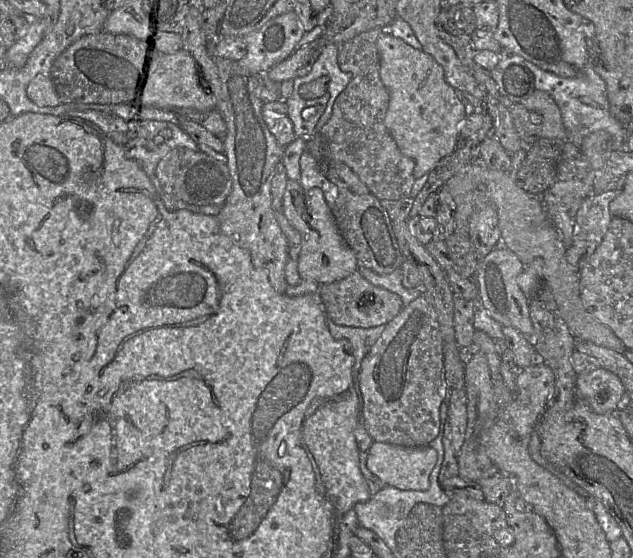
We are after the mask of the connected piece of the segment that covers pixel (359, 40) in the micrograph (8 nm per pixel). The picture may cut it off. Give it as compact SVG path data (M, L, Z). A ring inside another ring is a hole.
M375 28L362 32L339 45L338 65L343 72L352 74L352 79L346 88L339 94L333 105L330 119L307 140L307 150L322 166L325 171L326 166L334 163L344 163L349 166L368 187L370 193L379 200L398 200L409 196L415 178L413 170L414 160L403 155L396 142L388 132L384 118L389 105L389 92L380 79L380 60L377 50L377 39L381 29Z

